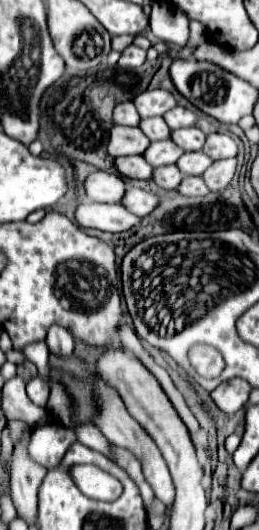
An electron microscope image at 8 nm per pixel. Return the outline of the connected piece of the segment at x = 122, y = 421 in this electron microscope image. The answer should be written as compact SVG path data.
M99 379L97 385L99 385L99 413L97 413L97 417L93 419L95 425L97 425L99 431L109 439L109 443L131 451L131 453L139 459L139 463L141 463L141 467L143 467L145 481L153 487L155 497L169 509L169 507L173 505L173 501L175 501L175 485L173 485L171 473L169 473L169 469L167 469L167 463L165 463L163 455L159 453L155 441L151 441L151 437L145 433L145 429L127 413L123 401L119 399L119 393L117 393L113 387L109 387L103 379Z

